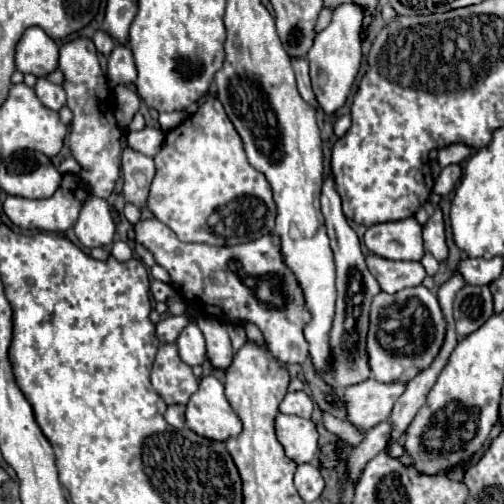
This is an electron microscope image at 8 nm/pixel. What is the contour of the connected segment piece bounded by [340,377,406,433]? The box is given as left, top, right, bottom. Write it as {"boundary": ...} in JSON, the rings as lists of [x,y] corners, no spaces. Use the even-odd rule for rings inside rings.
{"boundary":[[[366,379],[350,389],[342,391],[342,405],[346,419],[360,431],[366,433],[374,425],[388,419],[394,401],[404,393],[404,385],[382,385],[376,379]]]}

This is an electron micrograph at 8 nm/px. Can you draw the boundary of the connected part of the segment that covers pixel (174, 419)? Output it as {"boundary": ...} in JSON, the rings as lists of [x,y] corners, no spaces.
{"boundary":[[[170,405],[164,413],[164,419],[172,425],[172,427],[184,427],[184,405]]]}

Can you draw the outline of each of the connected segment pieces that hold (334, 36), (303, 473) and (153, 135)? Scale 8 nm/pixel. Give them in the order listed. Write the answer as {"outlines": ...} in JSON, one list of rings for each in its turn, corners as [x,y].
{"outlines":[[[[356,3],[338,5],[334,9],[330,25],[316,35],[314,45],[308,53],[312,87],[320,107],[326,113],[334,113],[338,107],[346,103],[352,83],[358,75],[360,61],[362,61],[362,21],[364,21],[364,9],[360,5]]],[[[312,463],[298,465],[298,471],[294,475],[294,485],[306,503],[316,501],[324,491],[324,479],[320,475],[320,469]]],[[[144,127],[142,131],[128,133],[128,147],[134,151],[140,151],[142,155],[148,155],[148,157],[154,157],[160,151],[162,141],[164,141],[162,131],[154,129],[154,127]]]]}

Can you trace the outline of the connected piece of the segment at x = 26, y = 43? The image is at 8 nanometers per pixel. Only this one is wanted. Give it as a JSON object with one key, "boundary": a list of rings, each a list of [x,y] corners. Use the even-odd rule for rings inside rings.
{"boundary":[[[30,27],[16,45],[14,63],[20,73],[46,77],[58,67],[58,45],[40,27]]]}

